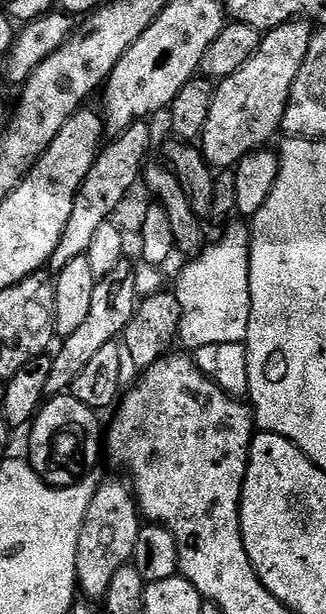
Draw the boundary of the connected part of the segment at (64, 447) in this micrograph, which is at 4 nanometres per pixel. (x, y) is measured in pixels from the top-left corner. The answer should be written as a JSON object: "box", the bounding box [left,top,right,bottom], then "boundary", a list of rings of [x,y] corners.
{"box":[27,392,102,486],"boundary":[[[70,392],[49,397],[41,405],[27,431],[27,433],[29,432],[27,461],[31,462],[33,468],[53,486],[72,486],[74,483],[87,478],[97,469],[96,461],[102,458],[102,422],[100,426],[100,422],[96,418],[99,418],[97,411],[82,404],[82,400],[78,400]]]}

